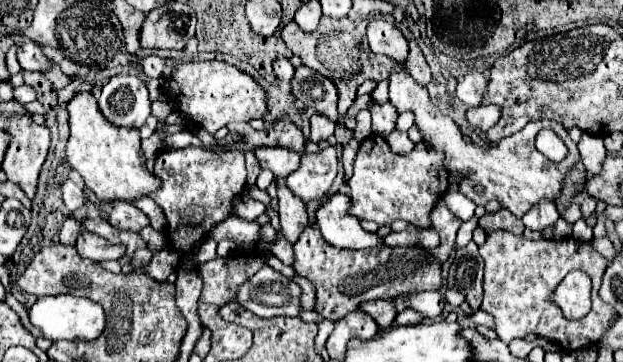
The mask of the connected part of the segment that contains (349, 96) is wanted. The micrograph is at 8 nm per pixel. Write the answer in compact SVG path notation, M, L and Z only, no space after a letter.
M321 18L321 24L315 32L303 32L297 22L289 22L285 24L285 28L281 30L281 38L285 42L285 46L301 58L301 62L305 66L309 66L311 70L317 70L319 74L325 74L339 90L339 120L337 124L341 128L345 128L343 116L347 112L347 108L353 104L357 88L363 84L363 76L365 80L372 79L377 83L387 79L395 62L391 58L387 58L385 54L373 54L371 48L367 46L366 28L368 21L351 22L349 18L345 20L333 20L333 18Z

